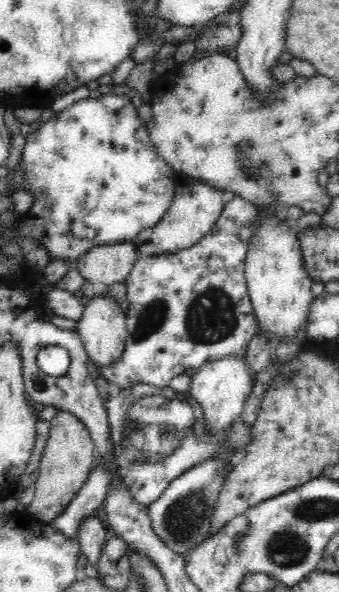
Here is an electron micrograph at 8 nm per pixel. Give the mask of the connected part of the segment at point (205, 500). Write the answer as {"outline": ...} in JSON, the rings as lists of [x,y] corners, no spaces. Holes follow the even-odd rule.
{"outline":[[[205,461],[185,473],[178,475],[163,493],[150,505],[147,516],[151,520],[153,532],[177,555],[185,556],[187,551],[203,543],[211,531],[211,517],[215,513],[215,503],[223,489],[227,473],[222,471],[220,461]],[[223,472],[223,475],[220,473]]]}

